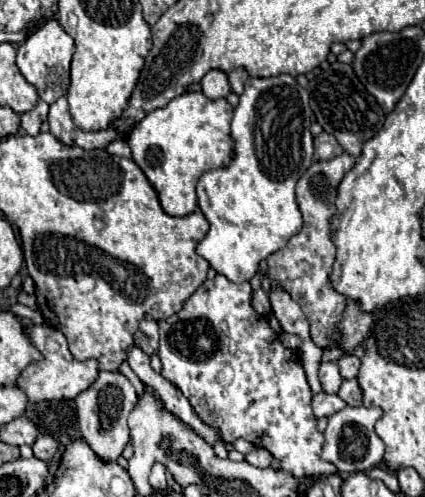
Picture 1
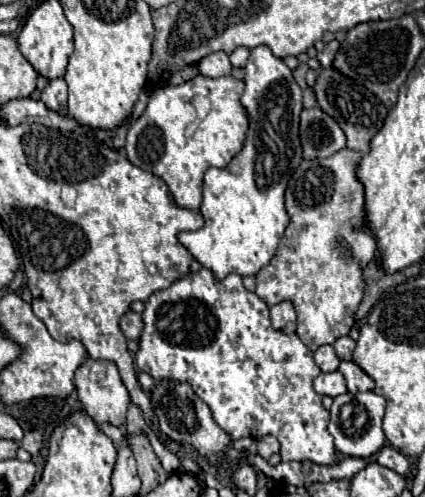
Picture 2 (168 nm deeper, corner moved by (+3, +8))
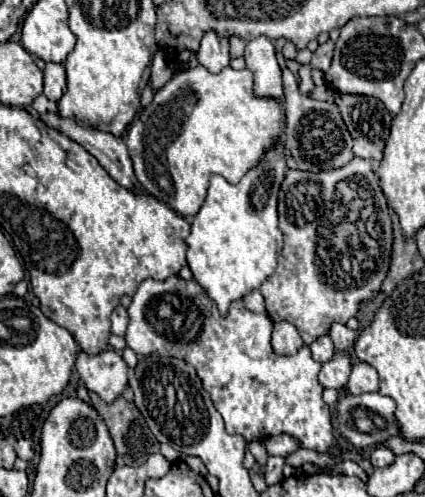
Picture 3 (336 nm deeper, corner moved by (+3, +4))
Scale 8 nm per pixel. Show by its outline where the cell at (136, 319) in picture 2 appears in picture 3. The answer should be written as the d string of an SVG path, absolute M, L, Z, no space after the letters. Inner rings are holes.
M118 306L112 312L112 334L124 336L126 334L126 326L128 326L128 312L122 306Z

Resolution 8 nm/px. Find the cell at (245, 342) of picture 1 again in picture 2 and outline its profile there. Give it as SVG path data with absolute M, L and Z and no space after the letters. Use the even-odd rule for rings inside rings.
M202 268L200 272L196 274L188 274L176 282L172 282L168 288L160 290L160 292L154 292L146 302L144 302L144 312L142 312L142 320L144 320L144 328L142 328L142 334L138 338L138 352L136 352L136 366L144 372L148 372L152 378L160 380L160 378L172 378L172 380L180 380L180 382L188 382L194 392L210 406L212 410L212 416L214 420L232 436L232 440L238 440L238 438L244 438L244 436L250 436L250 438L262 438L266 434L272 434L278 438L278 442L284 446L284 462L290 462L290 460L310 460L314 464L320 464L320 466L334 466L340 458L338 458L338 452L334 448L334 442L332 442L332 436L328 434L326 426L328 426L328 420L330 420L330 412L322 406L322 396L318 392L314 392L312 388L312 382L314 378L320 374L320 368L316 366L314 358L312 358L312 352L308 346L302 344L302 340L296 336L296 334L282 334L278 330L274 330L270 326L270 310L268 306L264 304L264 300L260 300L254 292L248 292L242 284L242 278L238 274L230 274L226 276L222 282L216 282L212 272Z

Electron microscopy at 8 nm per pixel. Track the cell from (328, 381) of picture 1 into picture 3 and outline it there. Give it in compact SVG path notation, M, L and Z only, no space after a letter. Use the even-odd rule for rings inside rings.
M320 336L320 340L316 340L316 342L310 344L310 350L312 350L312 358L314 358L316 362L320 362L320 364L332 360L332 356L334 356L334 352L336 352L330 336Z

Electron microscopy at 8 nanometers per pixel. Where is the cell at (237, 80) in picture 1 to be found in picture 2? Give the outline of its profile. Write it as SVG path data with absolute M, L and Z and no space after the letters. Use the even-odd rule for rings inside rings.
M240 46L240 48L236 48L232 54L230 54L230 62L232 62L232 66L234 68L242 68L244 64L246 64L246 60L248 60L248 48L244 48L244 46Z

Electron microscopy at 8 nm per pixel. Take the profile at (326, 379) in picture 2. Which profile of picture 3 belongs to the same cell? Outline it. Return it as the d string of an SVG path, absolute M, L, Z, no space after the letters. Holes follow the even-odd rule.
M336 352L330 362L324 362L324 364L322 364L318 382L320 382L324 388L334 388L334 390L340 392L340 390L344 390L346 384L348 384L350 370L352 370L350 356L344 354L344 352Z

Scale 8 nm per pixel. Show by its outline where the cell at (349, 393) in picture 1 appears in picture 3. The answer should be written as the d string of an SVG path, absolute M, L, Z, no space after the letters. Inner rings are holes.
M356 362L352 366L352 374L350 374L346 390L350 394L376 392L378 390L378 372L370 364L366 364L366 362Z

